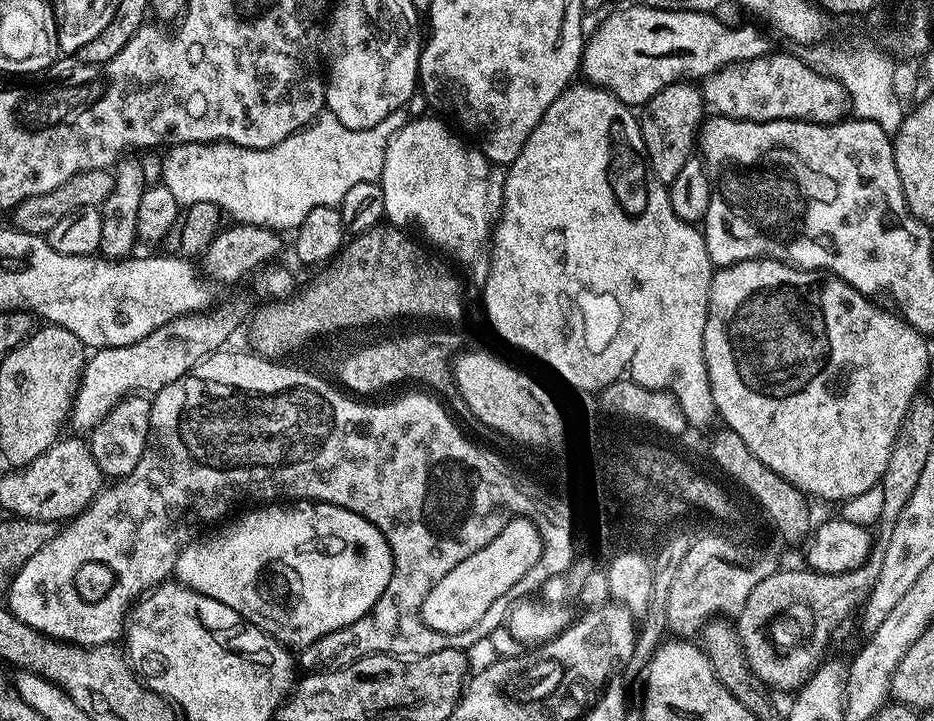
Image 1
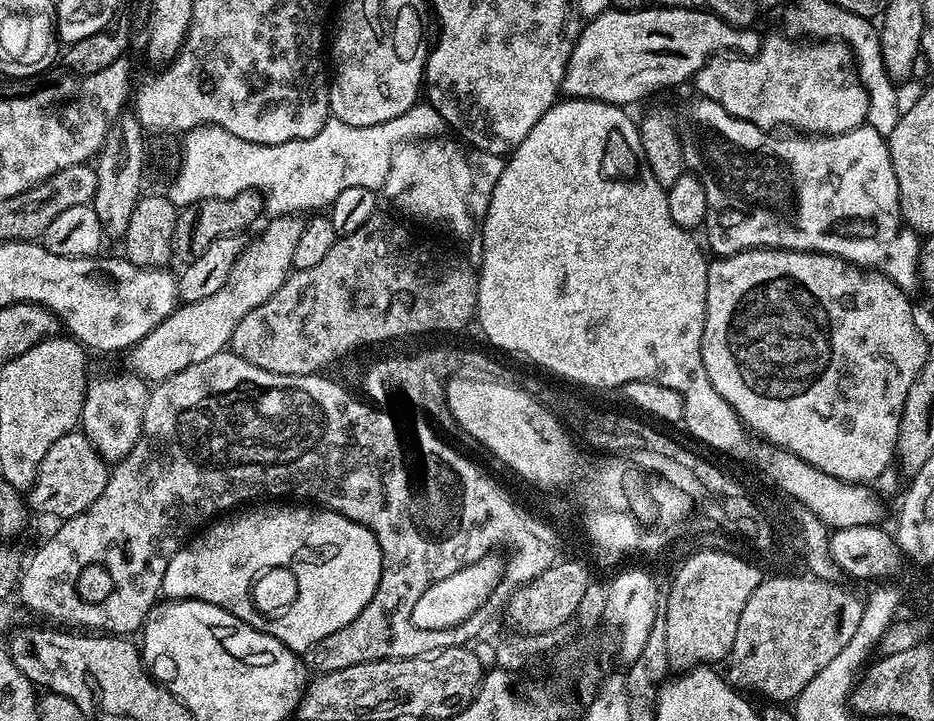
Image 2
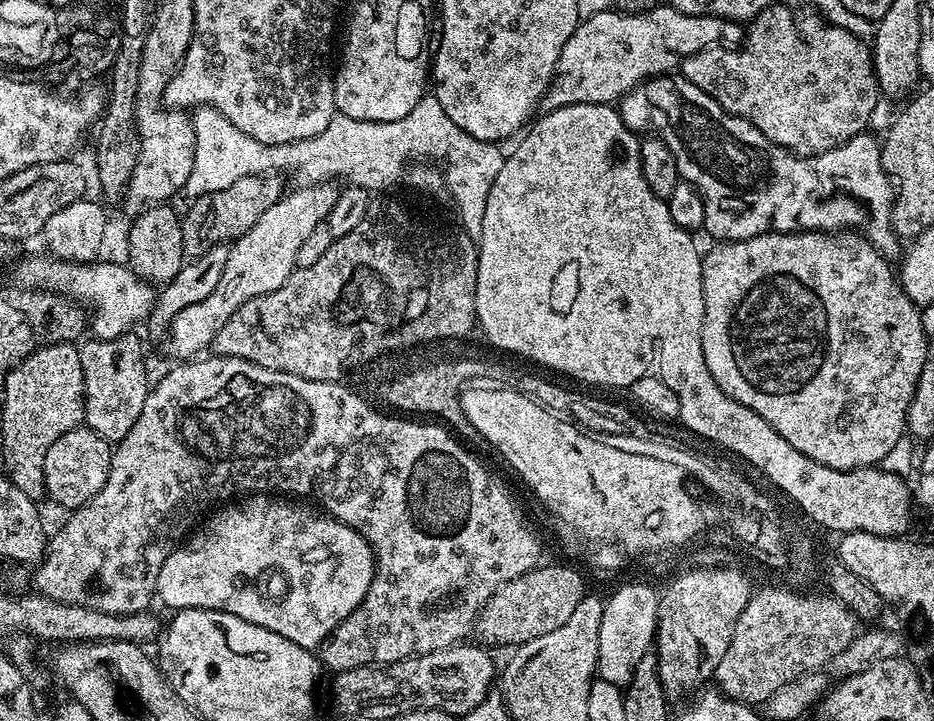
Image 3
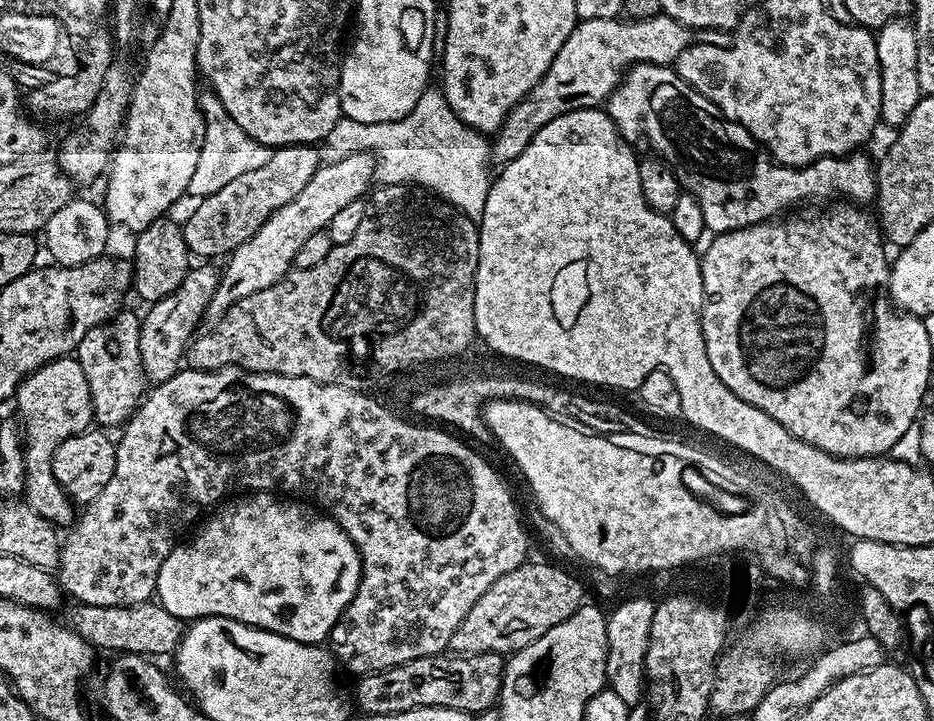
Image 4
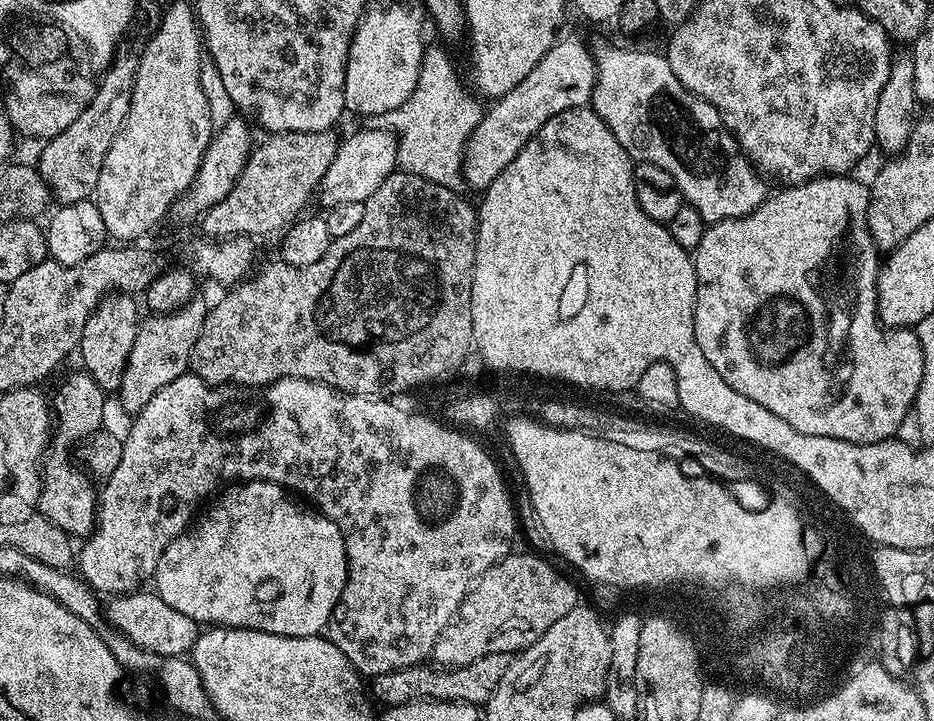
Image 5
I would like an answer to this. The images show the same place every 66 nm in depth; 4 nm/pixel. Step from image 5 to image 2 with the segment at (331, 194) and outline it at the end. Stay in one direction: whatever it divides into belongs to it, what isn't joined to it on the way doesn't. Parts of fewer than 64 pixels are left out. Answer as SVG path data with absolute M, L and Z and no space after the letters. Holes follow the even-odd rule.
M296 214L277 216L269 221L261 230L260 237L245 247L218 294L181 303L162 323L154 326L146 338L130 349L127 367L131 371L149 382L159 382L198 362L206 362L206 358L214 358L214 354L231 345L234 326L238 326L254 306L262 306L262 302L270 299L293 271L294 246L298 246L298 236L304 230L305 221Z

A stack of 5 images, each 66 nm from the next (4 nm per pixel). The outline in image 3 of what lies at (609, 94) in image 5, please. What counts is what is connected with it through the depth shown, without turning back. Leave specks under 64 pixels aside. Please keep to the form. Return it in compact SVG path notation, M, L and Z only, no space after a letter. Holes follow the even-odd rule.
M683 75L654 76L651 80L645 80L643 84L637 84L632 91L622 97L618 104L618 111L622 122L626 122L626 126L631 132L637 134L651 134L655 139L661 140L668 147L670 154L674 154L674 158L678 162L678 170L680 171L681 181L685 184L692 184L698 194L702 194L704 205L706 206L706 222L704 228L713 236L716 242L731 242L733 240L745 240L746 238L754 238L761 236L767 232L831 232L833 234L843 233L845 230L855 230L863 235L868 243L872 244L885 258L892 258L896 251L901 251L901 237L897 236L892 229L892 201L894 199L894 185L886 174L886 170L882 166L882 158L880 157L880 149L882 147L879 139L868 136L869 134L861 134L850 138L840 148L834 150L826 150L817 156L797 156L794 152L787 152L786 149L780 148L774 142L770 142L763 136L760 131L750 122L746 122L737 116L731 116L730 113L724 111L723 106L714 98L710 98L710 94L706 94L702 90L698 90L698 86L694 86L694 82L685 80Z

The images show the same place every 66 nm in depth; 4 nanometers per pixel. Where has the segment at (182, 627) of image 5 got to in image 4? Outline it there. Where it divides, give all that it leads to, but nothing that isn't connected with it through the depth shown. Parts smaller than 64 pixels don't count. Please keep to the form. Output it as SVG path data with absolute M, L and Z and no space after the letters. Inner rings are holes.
M143 600L140 604L131 604L130 606L90 606L89 604L71 605L72 609L62 617L63 623L72 628L79 634L87 644L92 645L93 649L113 648L113 653L123 654L132 652L136 656L146 656L149 658L160 658L175 653L180 645L180 639L184 637L185 621L179 620L170 610L163 608L159 602L152 600Z

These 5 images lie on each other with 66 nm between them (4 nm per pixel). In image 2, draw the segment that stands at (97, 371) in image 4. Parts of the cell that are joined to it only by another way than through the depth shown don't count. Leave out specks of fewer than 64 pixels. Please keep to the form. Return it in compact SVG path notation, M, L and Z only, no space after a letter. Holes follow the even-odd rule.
M123 370L117 376L100 376L88 385L84 396L84 405L80 415L79 427L84 437L98 450L98 454L115 466L124 460L136 448L142 434L148 405L149 381L131 370Z

